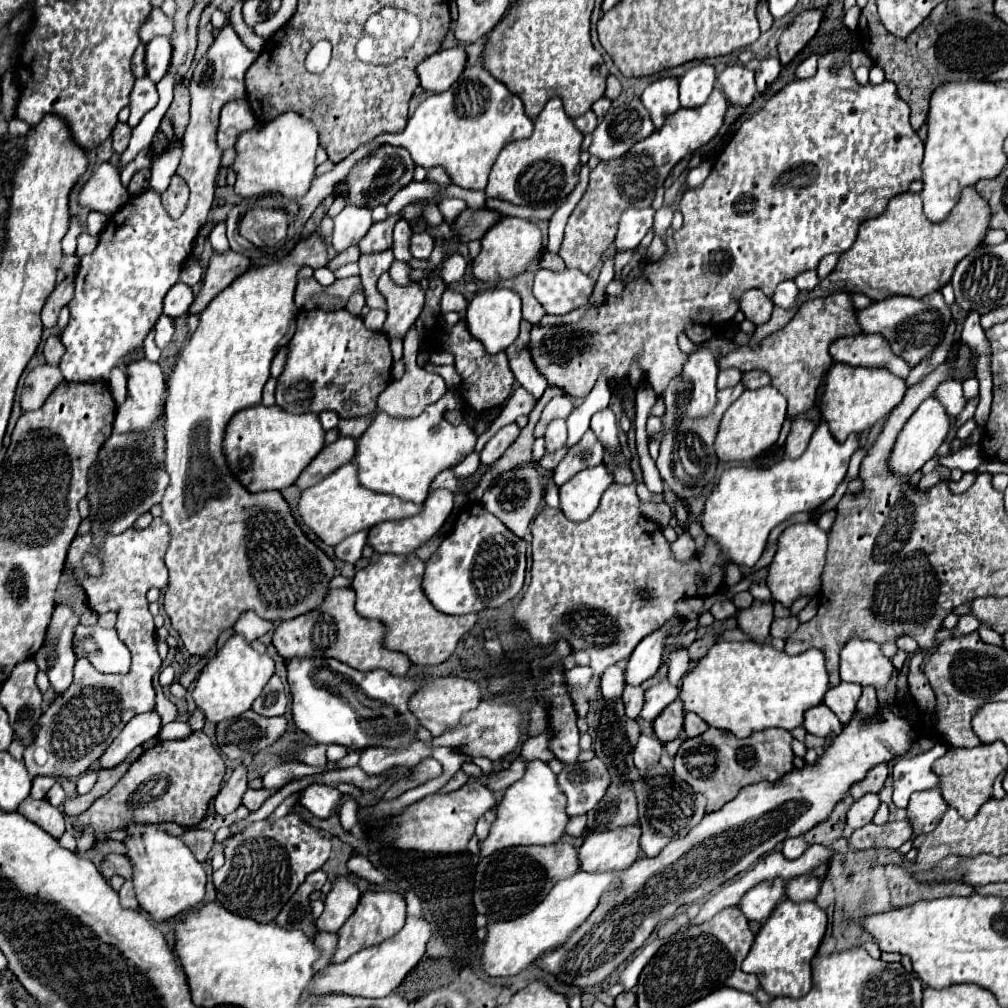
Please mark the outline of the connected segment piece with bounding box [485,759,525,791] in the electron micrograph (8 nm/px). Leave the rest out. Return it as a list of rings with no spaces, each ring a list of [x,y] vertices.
[[[515,759],[509,769],[493,771],[491,775],[487,775],[487,783],[485,783],[485,785],[487,785],[491,791],[507,789],[507,787],[513,785],[517,779],[521,779],[523,771],[525,771],[525,759]]]

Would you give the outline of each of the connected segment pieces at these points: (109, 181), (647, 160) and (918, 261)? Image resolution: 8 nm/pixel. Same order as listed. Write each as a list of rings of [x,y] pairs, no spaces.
[[[103,163],[85,183],[79,193],[79,205],[99,211],[103,215],[117,213],[129,201],[127,189],[121,185],[117,167]]]
[[[715,87],[703,105],[695,109],[681,107],[677,113],[673,113],[673,117],[667,117],[661,129],[655,129],[647,139],[633,145],[627,155],[611,161],[601,161],[591,171],[589,187],[565,225],[565,237],[559,249],[565,265],[569,269],[591,273],[601,263],[607,249],[613,245],[621,213],[627,207],[649,207],[653,203],[655,189],[663,187],[673,165],[677,165],[685,155],[703,147],[717,135],[719,127],[723,125],[727,107],[729,103],[725,101],[725,95],[719,91],[719,87]]]
[[[973,187],[961,191],[957,205],[941,223],[931,223],[923,217],[921,197],[917,193],[899,193],[899,197],[893,197],[887,203],[887,209],[879,217],[867,219],[865,225],[859,227],[853,247],[839,255],[837,267],[829,273],[823,285],[829,289],[831,285],[847,283],[853,291],[863,291],[873,301],[889,295],[925,297],[949,283],[955,265],[981,245],[981,239],[989,229],[989,217],[987,203]]]

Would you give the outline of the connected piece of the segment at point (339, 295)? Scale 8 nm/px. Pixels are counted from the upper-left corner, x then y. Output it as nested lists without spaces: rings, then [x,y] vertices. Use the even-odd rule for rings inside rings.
[[[313,277],[311,279],[299,279],[297,291],[295,291],[295,305],[299,309],[345,309],[351,293],[355,287],[361,285],[359,277],[339,279],[329,287],[321,287]]]

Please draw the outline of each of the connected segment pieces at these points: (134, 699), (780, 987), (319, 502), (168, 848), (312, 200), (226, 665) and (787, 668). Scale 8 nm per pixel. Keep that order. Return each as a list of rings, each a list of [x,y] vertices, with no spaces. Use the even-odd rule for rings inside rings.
[[[155,519],[147,529],[141,531],[131,527],[121,535],[105,537],[105,573],[101,577],[85,579],[83,587],[92,610],[98,614],[100,611],[117,613],[119,639],[129,649],[135,649],[135,665],[127,677],[117,677],[103,675],[93,669],[89,661],[77,659],[71,687],[57,695],[41,713],[37,721],[39,731],[33,743],[25,747],[23,761],[31,777],[77,777],[85,773],[93,763],[99,761],[129,719],[139,713],[153,711],[155,691],[151,687],[151,679],[161,667],[161,657],[157,655],[155,625],[145,595],[151,587],[167,587],[167,567],[163,563],[163,555],[169,539],[169,527],[161,519]]]
[[[789,899],[781,901],[773,909],[771,917],[767,917],[767,921],[757,931],[753,947],[743,961],[745,973],[757,975],[761,989],[769,997],[807,995],[811,989],[811,959],[819,949],[825,929],[827,929],[827,915],[813,901],[801,901],[801,903],[793,903]]]
[[[345,463],[339,469],[335,469],[329,477],[325,477],[321,483],[305,489],[297,503],[299,515],[303,523],[325,543],[335,547],[339,541],[349,537],[351,533],[371,529],[377,523],[393,521],[393,519],[405,519],[421,511],[419,505],[401,501],[393,495],[383,495],[369,491],[357,483],[357,467],[353,463]]]
[[[129,822],[125,826],[129,833],[125,837],[127,857],[133,865],[133,885],[139,905],[151,913],[155,921],[165,921],[183,911],[193,911],[203,905],[205,897],[205,871],[195,861],[189,847],[179,839],[161,829],[159,823]]]
[[[481,63],[467,67],[461,77],[453,83],[451,89],[427,97],[413,117],[407,121],[407,127],[401,133],[381,133],[373,141],[357,147],[349,157],[345,157],[341,163],[337,163],[329,173],[323,173],[313,179],[307,195],[295,201],[295,211],[301,211],[301,225],[297,223],[297,233],[303,229],[305,221],[311,217],[311,213],[317,209],[317,205],[333,193],[333,189],[345,181],[347,173],[357,165],[357,161],[365,159],[373,149],[379,145],[397,145],[405,147],[413,161],[423,167],[443,167],[445,173],[451,177],[451,183],[463,187],[463,189],[475,189],[483,191],[487,187],[489,171],[499,155],[499,151],[517,139],[527,139],[533,131],[533,121],[525,115],[523,103],[517,95],[513,95],[503,83],[497,83],[495,77],[491,77]]]
[[[233,635],[227,639],[227,643],[217,651],[213,659],[203,667],[195,681],[193,699],[197,709],[203,711],[205,719],[211,723],[225,721],[229,717],[237,717],[251,709],[253,701],[259,697],[261,689],[273,675],[273,659],[269,655],[257,653],[243,635]]]
[[[721,641],[715,643],[707,655],[697,661],[697,665],[683,677],[679,699],[683,701],[685,713],[697,713],[711,727],[733,733],[735,737],[749,737],[755,731],[763,731],[769,727],[795,729],[803,723],[803,713],[823,701],[825,691],[829,689],[829,677],[825,669],[823,653],[817,649],[807,649],[799,655],[787,655],[783,651],[773,649],[769,643],[753,643],[753,641]]]

